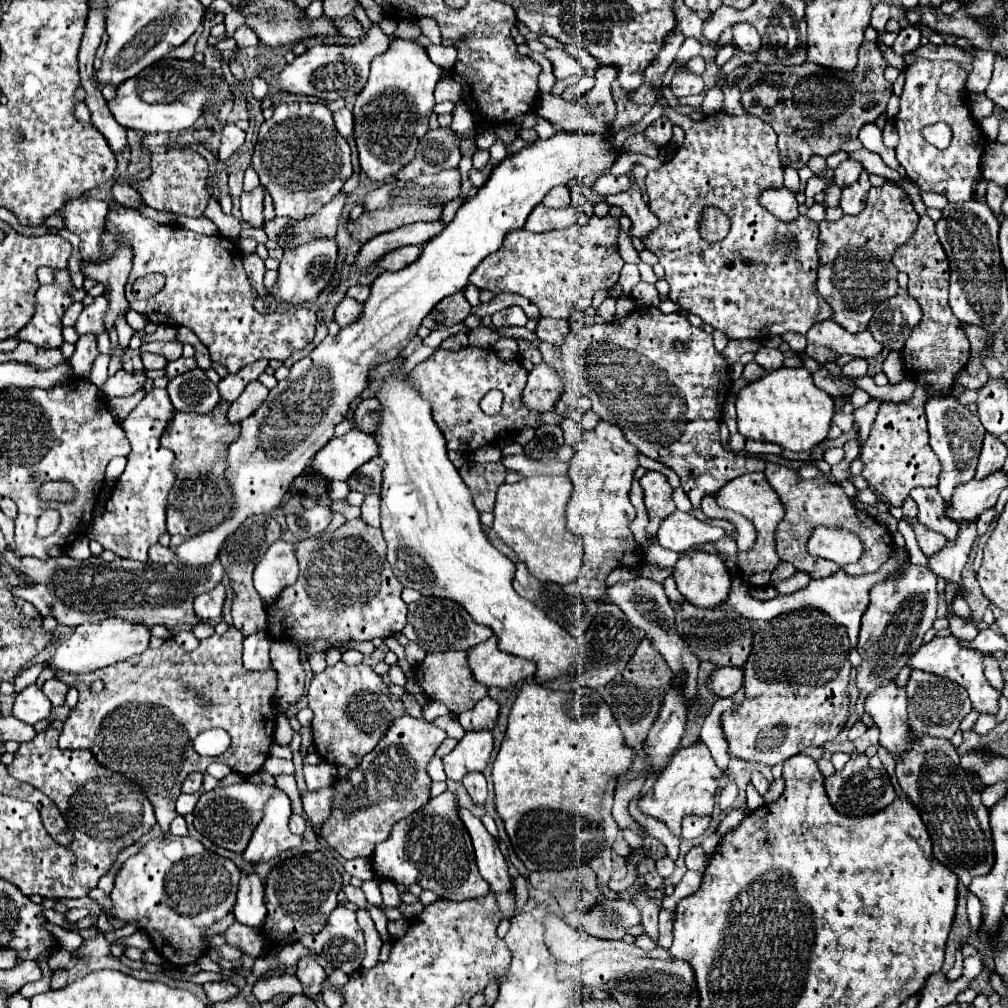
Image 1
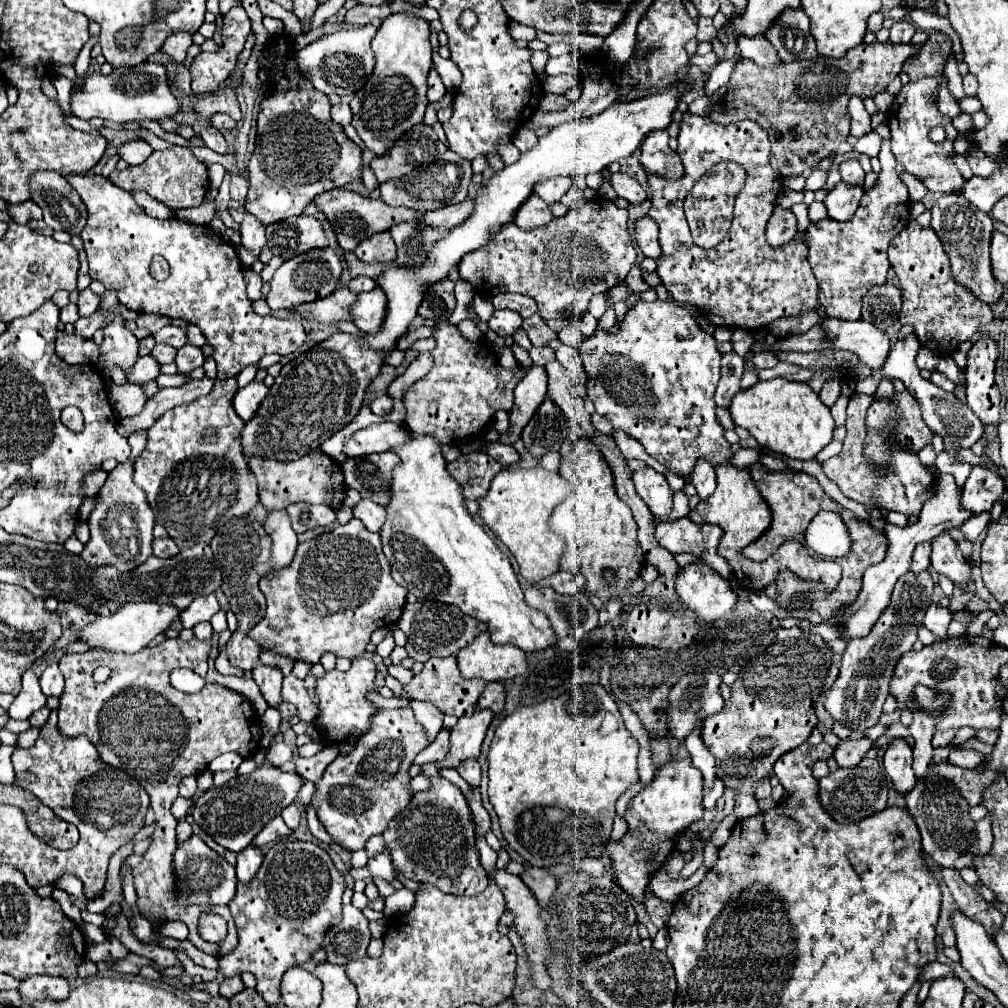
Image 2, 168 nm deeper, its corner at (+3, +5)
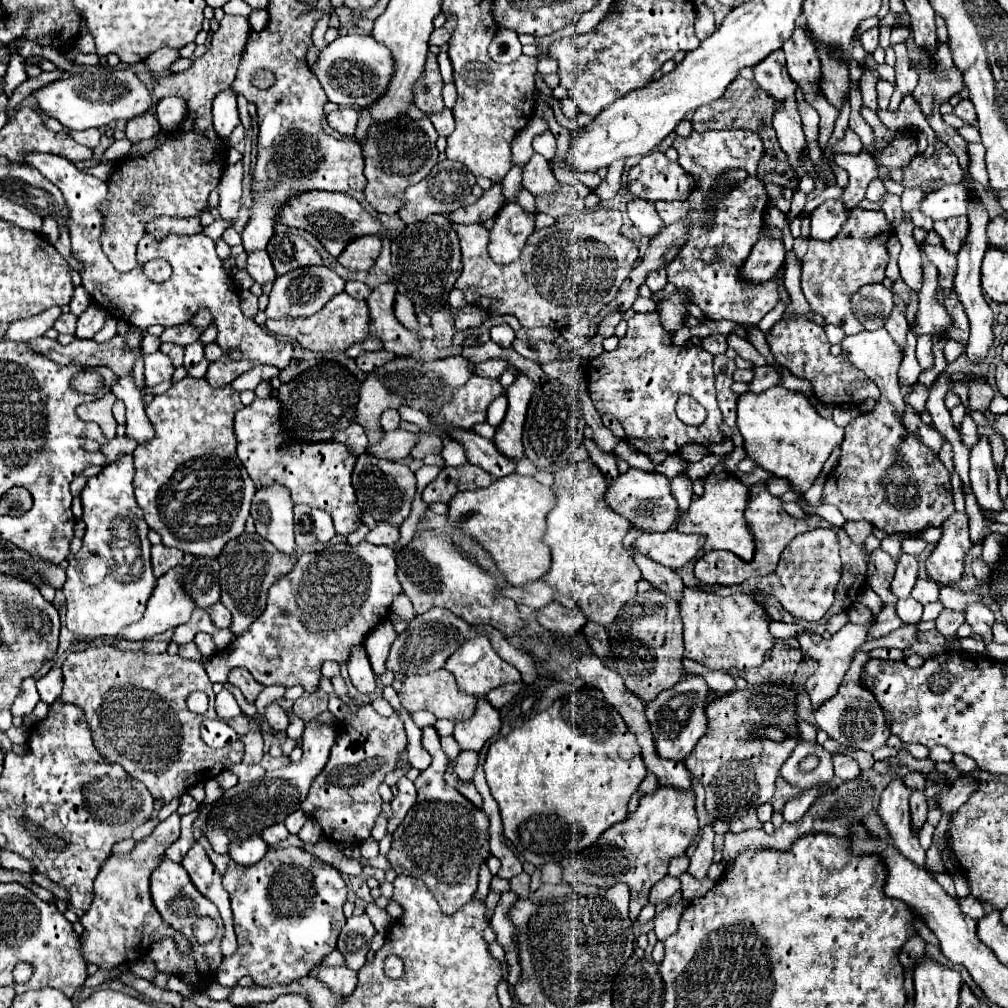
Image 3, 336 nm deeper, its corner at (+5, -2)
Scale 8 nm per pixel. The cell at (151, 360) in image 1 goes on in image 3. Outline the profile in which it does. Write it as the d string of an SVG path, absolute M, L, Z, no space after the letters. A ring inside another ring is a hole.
M161 344L161 348L159 348L161 352L165 352L171 360L173 360L173 364L175 364L175 368L179 368L179 366L183 366L183 356L185 356L185 348L183 346L179 346L179 344Z

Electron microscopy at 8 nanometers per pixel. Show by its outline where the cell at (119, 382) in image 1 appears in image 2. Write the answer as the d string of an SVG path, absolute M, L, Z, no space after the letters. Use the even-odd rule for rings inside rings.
M151 355L139 357L137 363L133 365L133 371L127 373L127 383L145 385L147 381L153 381L157 375L159 375L159 363Z

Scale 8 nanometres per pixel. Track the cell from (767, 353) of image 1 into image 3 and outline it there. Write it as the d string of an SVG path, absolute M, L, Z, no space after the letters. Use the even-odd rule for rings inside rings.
M759 366L755 368L755 378L749 382L751 392L763 392L773 386L779 386L779 372L771 366Z

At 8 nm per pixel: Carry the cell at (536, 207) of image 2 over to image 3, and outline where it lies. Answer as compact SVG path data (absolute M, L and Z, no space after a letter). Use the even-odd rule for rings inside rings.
M507 202L495 216L495 224L489 232L489 256L497 264L515 262L533 230L535 216L525 212L519 204Z

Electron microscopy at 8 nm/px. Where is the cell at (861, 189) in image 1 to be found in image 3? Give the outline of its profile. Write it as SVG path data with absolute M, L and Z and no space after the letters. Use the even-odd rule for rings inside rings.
M827 200L819 204L811 212L811 238L813 240L831 240L841 230L843 222L847 220L847 210L843 208L841 200Z

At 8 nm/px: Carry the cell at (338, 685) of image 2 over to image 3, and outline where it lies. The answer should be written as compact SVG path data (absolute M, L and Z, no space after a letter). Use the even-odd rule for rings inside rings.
M355 648L355 652L351 652L351 660L347 660L347 668L351 682L359 692L363 694L375 692L375 674L371 670L365 648Z

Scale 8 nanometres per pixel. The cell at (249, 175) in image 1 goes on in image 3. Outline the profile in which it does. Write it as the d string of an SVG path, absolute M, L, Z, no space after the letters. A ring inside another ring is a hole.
M221 219L214 221L212 224L203 228L203 233L216 241L221 238L223 232L229 227L229 223Z

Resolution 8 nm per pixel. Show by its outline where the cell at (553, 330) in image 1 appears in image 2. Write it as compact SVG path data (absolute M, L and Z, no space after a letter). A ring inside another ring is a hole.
M561 345L557 351L555 351L555 357L557 361L561 361L565 365L565 369L569 371L571 379L577 383L577 385L585 385L585 369L583 369L583 361L579 357L579 353L569 347L569 345Z

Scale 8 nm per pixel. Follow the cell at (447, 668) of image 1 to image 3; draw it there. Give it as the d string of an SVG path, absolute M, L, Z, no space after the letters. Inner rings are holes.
M445 668L435 670L435 672L429 672L429 674L423 674L423 676L409 676L409 678L405 678L403 692L399 694L399 698L401 698L403 708L409 710L411 714L417 712L417 710L429 710L437 718L449 718L453 722L471 718L475 714L475 704L477 704L477 698L475 696L469 696L469 694L461 694L459 692L453 674L447 672Z

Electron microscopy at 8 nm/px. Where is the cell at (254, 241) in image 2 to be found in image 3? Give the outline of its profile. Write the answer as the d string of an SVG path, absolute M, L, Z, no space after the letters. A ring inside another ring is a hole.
M263 250L263 252L251 252L249 254L249 260L247 260L247 272L251 274L251 278L257 282L257 284L267 284L267 282L273 282L277 278L275 270L273 270L273 264L269 260L269 254Z

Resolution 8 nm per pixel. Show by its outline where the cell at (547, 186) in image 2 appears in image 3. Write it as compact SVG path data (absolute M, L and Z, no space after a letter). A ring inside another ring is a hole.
M533 154L531 160L523 166L523 188L535 196L557 190L557 178L553 176L549 162L543 156Z

